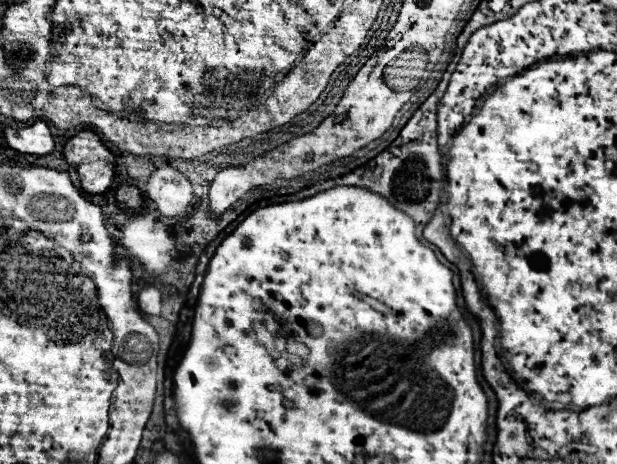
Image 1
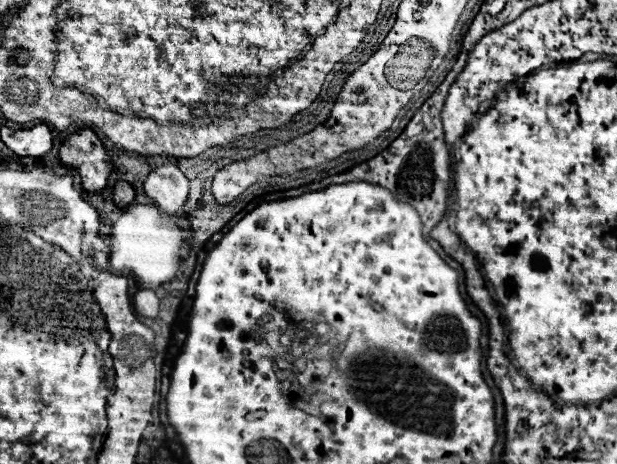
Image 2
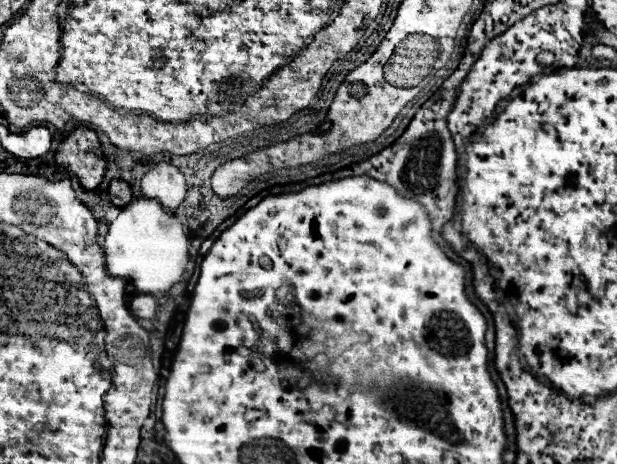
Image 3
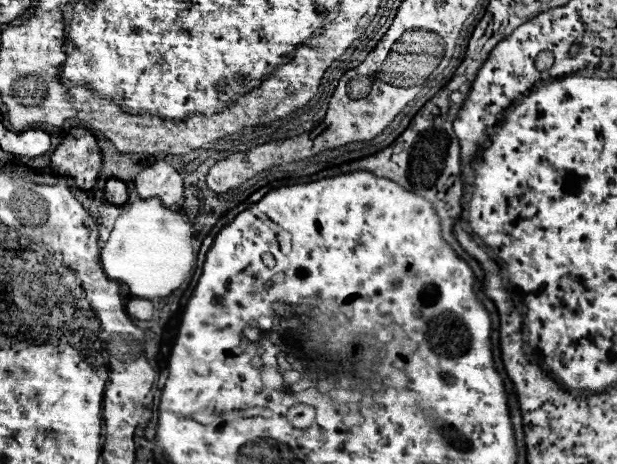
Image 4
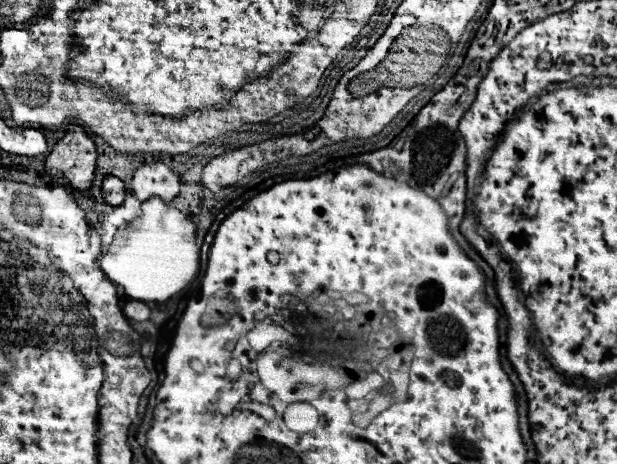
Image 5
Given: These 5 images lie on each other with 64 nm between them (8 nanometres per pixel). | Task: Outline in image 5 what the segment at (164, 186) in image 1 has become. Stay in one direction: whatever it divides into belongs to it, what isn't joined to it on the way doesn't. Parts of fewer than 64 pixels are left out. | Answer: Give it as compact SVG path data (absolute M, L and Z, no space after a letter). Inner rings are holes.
M154 162L134 172L132 192L136 194L138 200L158 196L164 202L172 202L180 194L180 178L166 164Z

